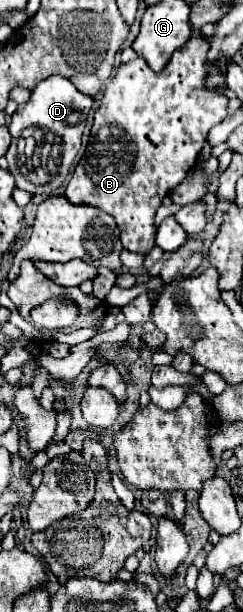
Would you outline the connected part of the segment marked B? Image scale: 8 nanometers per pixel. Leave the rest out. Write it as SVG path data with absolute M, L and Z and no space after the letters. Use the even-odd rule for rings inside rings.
M195 32L159 74L141 58L121 64L95 110L89 146L65 188L65 198L111 214L129 252L147 254L155 246L157 208L195 168L207 132L227 116L227 98L203 90L205 58L207 38Z

